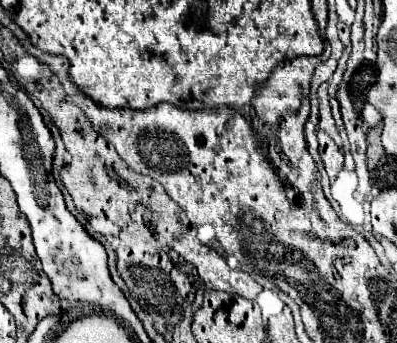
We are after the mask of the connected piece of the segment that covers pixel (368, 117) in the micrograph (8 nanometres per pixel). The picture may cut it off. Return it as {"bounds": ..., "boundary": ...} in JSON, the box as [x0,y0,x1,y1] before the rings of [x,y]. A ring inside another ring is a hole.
{"bounds":[363,103,381,127],"boundary":[[[365,103],[365,107],[363,107],[363,123],[365,123],[365,127],[375,127],[377,123],[381,121],[381,113],[373,107],[373,105],[369,105],[369,103]]]}

